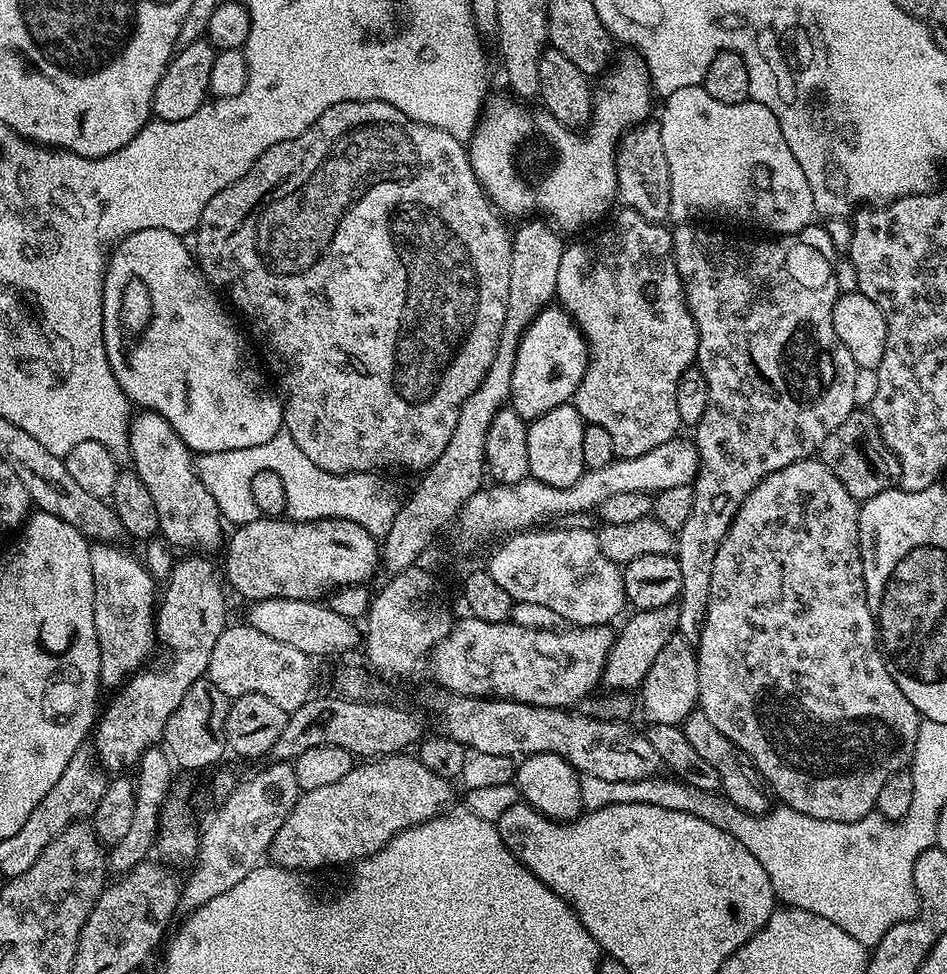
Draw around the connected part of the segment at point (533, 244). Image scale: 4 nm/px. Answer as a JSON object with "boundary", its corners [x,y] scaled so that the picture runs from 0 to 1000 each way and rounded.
{"boundary":[[[558,224],[549,235],[544,235],[541,242],[541,272],[539,273],[539,306],[534,314],[534,331],[530,335],[530,343],[526,351],[526,359],[522,363],[522,372],[513,382],[515,390],[515,411],[529,411],[537,414],[541,406],[541,389],[543,388],[543,372],[549,348],[556,341],[559,333],[573,316],[584,311],[589,290],[589,273],[593,269],[593,261],[598,246],[590,242],[582,229],[570,224]]]}

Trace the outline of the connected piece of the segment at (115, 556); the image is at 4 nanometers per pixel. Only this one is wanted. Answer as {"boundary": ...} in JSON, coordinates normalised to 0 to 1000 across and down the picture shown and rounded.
{"boundary":[[[101,556],[96,560],[95,569],[95,585],[99,593],[99,643],[106,668],[106,701],[110,704],[130,703],[140,691],[153,685],[152,677],[167,660],[163,631],[167,624],[167,604],[164,604],[161,590],[147,574],[144,576],[122,562],[127,561],[118,556]]]}

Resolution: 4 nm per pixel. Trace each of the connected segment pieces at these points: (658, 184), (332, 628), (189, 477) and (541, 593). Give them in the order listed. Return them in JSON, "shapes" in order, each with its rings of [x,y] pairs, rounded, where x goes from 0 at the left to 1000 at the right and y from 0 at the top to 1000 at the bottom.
{"shapes":[[[[681,125],[668,136],[672,137],[654,149],[650,158],[650,200],[658,213],[678,220],[686,228],[701,230],[710,221],[710,204],[707,170],[703,166],[696,126]]],[[[285,614],[284,616],[271,616],[269,618],[263,619],[262,632],[260,632],[260,639],[268,647],[277,647],[277,651],[285,651],[285,655],[294,655],[294,659],[302,659],[306,663],[310,663],[310,667],[319,667],[326,676],[335,676],[334,674],[351,674],[356,671],[366,670],[369,667],[363,664],[363,661],[355,661],[355,645],[363,645],[363,638],[367,633],[364,632],[363,636],[359,637],[361,630],[357,630],[342,618],[335,618],[332,616],[307,616],[306,614]]],[[[155,421],[147,425],[149,427],[138,428],[133,464],[139,467],[138,479],[146,491],[154,495],[158,511],[163,511],[163,524],[169,538],[168,549],[173,550],[182,561],[195,559],[203,563],[199,565],[210,565],[215,569],[224,569],[220,567],[228,567],[231,563],[233,566],[239,554],[238,539],[222,503],[218,503],[211,488],[207,486],[204,465],[192,454],[184,437],[175,433],[175,429]]],[[[579,540],[573,544],[552,545],[546,549],[540,549],[531,555],[523,564],[524,568],[520,571],[520,576],[513,579],[513,586],[522,593],[522,598],[526,598],[526,602],[530,602],[537,610],[541,611],[542,617],[553,617],[555,619],[568,619],[571,622],[579,622],[581,626],[592,632],[596,639],[604,643],[620,643],[623,641],[642,641],[654,630],[658,624],[661,624],[661,613],[659,610],[659,589],[656,580],[649,579],[644,573],[640,573],[640,569],[636,569],[634,564],[634,555],[630,547],[620,546],[617,542],[591,542],[596,540]]]]}

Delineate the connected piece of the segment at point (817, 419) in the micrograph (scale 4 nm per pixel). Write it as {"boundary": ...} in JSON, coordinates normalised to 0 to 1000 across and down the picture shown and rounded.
{"boundary":[[[718,228],[713,231],[714,234],[709,235],[710,268],[714,271],[718,287],[722,292],[722,308],[727,311],[731,325],[735,328],[735,342],[739,344],[739,353],[735,356],[734,373],[741,380],[741,384],[746,384],[746,392],[750,396],[750,413],[746,425],[741,425],[738,435],[734,436],[733,439],[735,465],[739,468],[739,478],[734,493],[730,496],[733,520],[729,524],[729,532],[724,532],[724,536],[717,542],[716,549],[713,551],[712,570],[720,585],[716,605],[716,616],[717,612],[719,616],[716,620],[718,625],[716,649],[722,654],[725,661],[735,663],[738,662],[739,648],[743,645],[743,636],[748,629],[750,593],[752,592],[756,563],[767,552],[784,515],[813,486],[826,483],[841,472],[854,471],[856,464],[853,463],[856,460],[859,463],[865,458],[872,450],[872,446],[876,446],[876,441],[882,441],[884,437],[889,437],[889,433],[893,433],[893,429],[905,418],[902,409],[902,388],[905,377],[898,359],[887,350],[879,330],[879,319],[889,301],[883,280],[885,265],[882,262],[884,260],[881,258],[873,233],[866,231],[865,234],[865,229],[859,228],[845,238],[824,240],[818,244],[807,244],[811,246],[789,246],[786,242],[772,242],[769,238],[755,238],[752,234],[742,234],[739,230],[731,229]]]}

